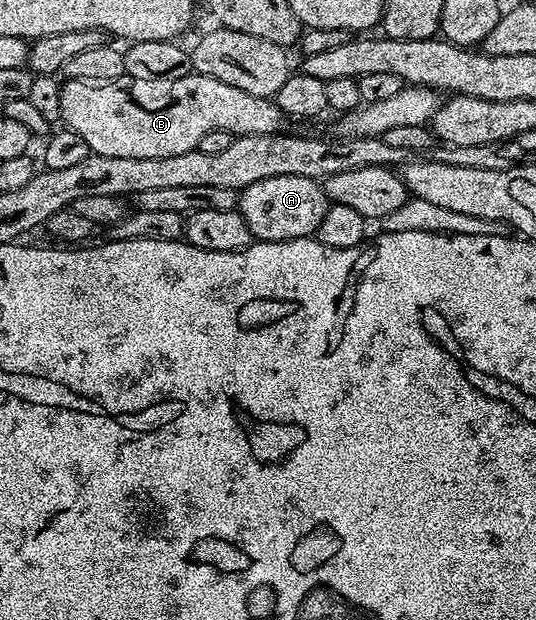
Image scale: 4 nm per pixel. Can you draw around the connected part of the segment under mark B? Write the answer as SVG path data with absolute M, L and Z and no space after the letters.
M190 73L175 81L139 81L138 79L116 79L92 83L78 79L65 79L61 83L61 118L70 131L79 133L87 141L90 152L103 157L171 157L175 153L197 150L203 133L226 131L238 135L276 135L286 126L285 114L277 108L273 99L255 97L227 85L227 81L215 81Z

